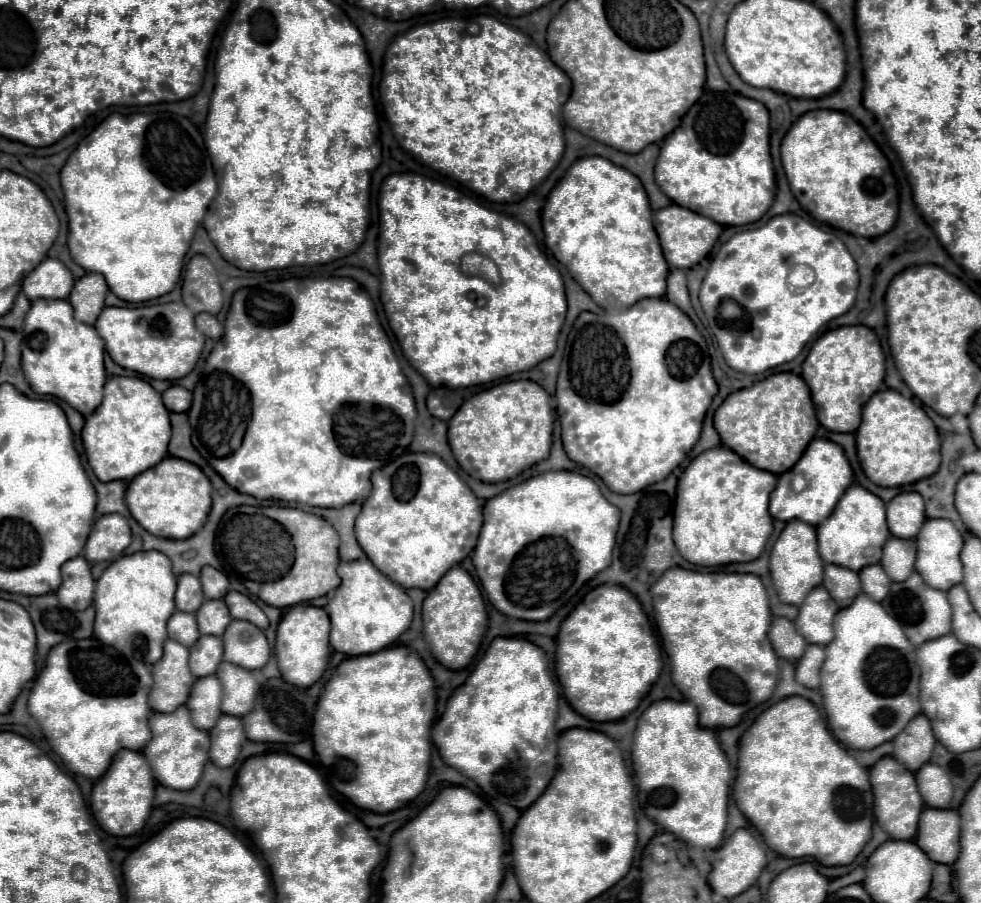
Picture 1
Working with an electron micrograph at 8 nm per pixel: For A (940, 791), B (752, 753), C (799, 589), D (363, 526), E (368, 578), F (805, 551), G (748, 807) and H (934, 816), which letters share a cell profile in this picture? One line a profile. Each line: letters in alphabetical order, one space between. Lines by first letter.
A
B G
C F
D
E
H

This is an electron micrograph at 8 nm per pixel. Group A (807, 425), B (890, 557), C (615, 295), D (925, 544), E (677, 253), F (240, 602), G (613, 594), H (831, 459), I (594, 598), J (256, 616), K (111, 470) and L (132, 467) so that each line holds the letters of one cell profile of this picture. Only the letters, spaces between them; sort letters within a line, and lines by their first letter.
A
B
C
D
E
F J
G I
H
K L

